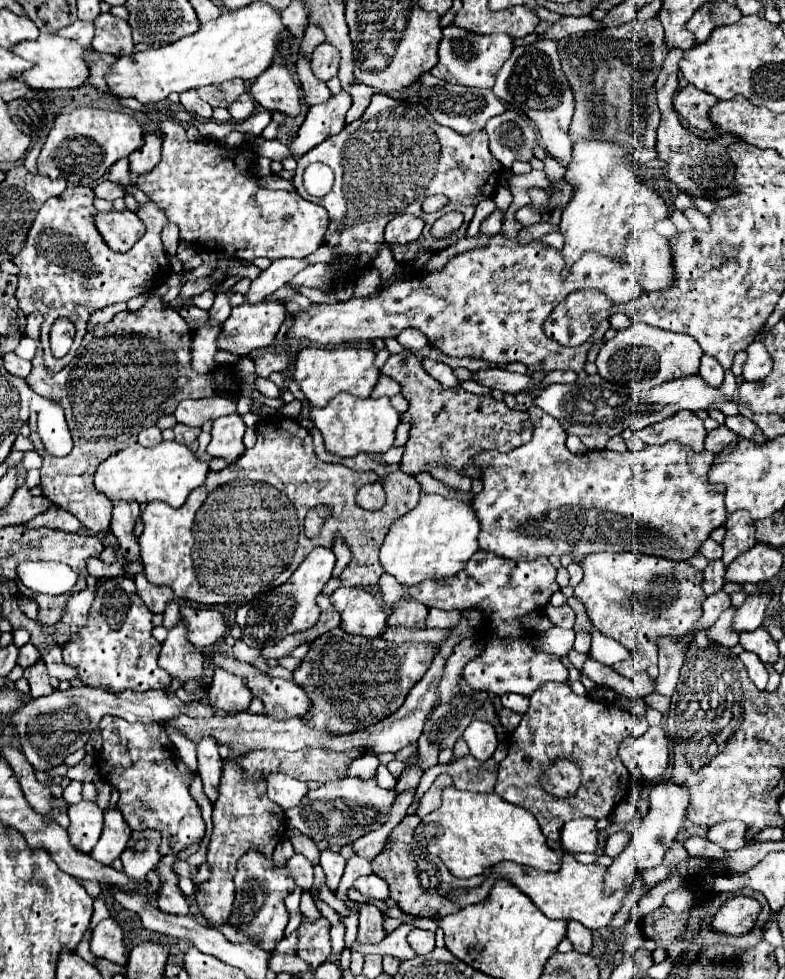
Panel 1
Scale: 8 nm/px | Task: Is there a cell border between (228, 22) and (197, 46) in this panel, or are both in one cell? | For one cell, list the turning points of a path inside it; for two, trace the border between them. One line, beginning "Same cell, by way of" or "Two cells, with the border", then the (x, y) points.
Same cell, by way of (213, 39)

